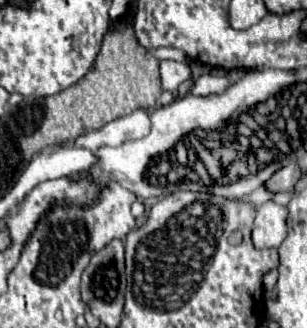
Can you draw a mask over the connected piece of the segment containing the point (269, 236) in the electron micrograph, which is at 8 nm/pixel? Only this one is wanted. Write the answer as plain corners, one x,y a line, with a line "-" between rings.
272,200
264,202
258,208
258,214
254,220
254,230
252,230
254,246
256,248
278,248
288,234
286,218
288,218
286,206
280,206

